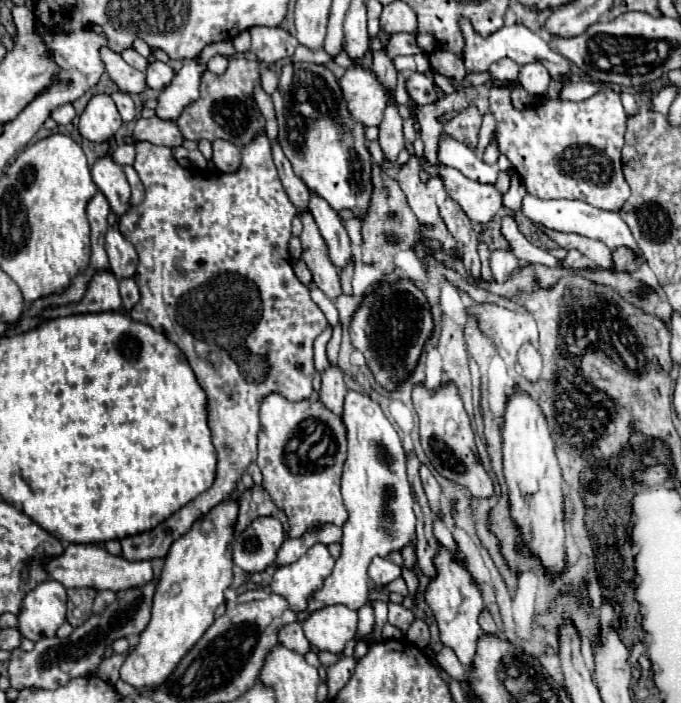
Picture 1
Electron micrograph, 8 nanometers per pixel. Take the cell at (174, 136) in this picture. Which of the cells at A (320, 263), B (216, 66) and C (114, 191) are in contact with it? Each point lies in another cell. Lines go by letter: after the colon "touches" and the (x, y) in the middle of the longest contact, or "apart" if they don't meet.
A: apart
B: apart
C: apart

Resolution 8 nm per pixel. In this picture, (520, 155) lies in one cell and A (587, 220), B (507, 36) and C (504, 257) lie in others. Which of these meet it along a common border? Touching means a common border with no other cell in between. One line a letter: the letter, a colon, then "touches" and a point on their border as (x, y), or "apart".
A: touches (573, 199)
B: touches (558, 81)
C: apart

